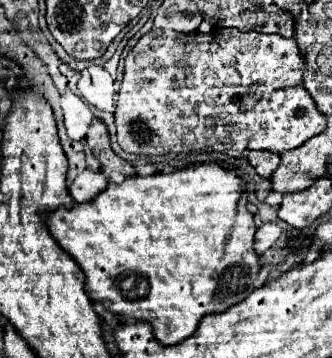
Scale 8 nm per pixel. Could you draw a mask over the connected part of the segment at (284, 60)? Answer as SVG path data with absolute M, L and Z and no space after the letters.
M225 28L225 30L213 30L209 34L203 32L173 32L173 30L151 30L145 36L139 38L139 42L131 48L131 52L125 58L125 76L121 82L119 90L119 100L117 100L117 110L115 110L115 126L117 126L117 140L121 148L129 154L143 154L143 156L153 156L153 154L169 154L169 152L197 152L197 150L209 150L209 152L223 152L233 158L241 158L247 150L249 138L253 134L253 124L255 123L255 112L253 106L271 96L267 93L261 97L265 90L277 90L277 88L287 88L287 86L301 86L303 84L303 74L305 74L307 62L305 56L301 56L301 50L297 48L295 38L283 38L279 34L261 34L261 32L241 32L237 28Z

